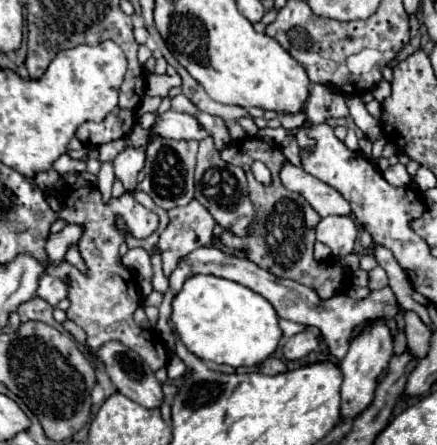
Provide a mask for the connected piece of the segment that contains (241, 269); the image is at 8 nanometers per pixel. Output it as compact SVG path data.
M204 247L204 249L196 249L196 253L190 253L188 257L184 257L176 271L172 273L170 277L170 287L174 293L180 293L182 291L182 285L186 279L194 277L194 275L214 275L214 277L224 277L224 279L230 279L230 281L236 281L244 287L250 287L252 291L260 293L264 299L268 299L278 317L282 319L290 319L290 321L296 321L296 323L304 323L304 325L312 325L312 327L318 327L320 333L324 335L324 341L326 345L330 347L330 353L342 361L348 353L348 347L350 347L350 333L352 329L366 321L366 319L394 319L398 313L404 313L402 305L398 303L396 295L392 293L390 287L384 287L384 289L376 289L376 291L370 291L370 295L366 299L352 299L348 295L336 295L332 299L320 299L310 287L306 285L300 285L292 279L280 279L272 273L268 273L266 269L260 269L256 263L248 261L248 259L236 259L236 257L228 257L226 253L218 251L218 249L210 249L210 247Z

